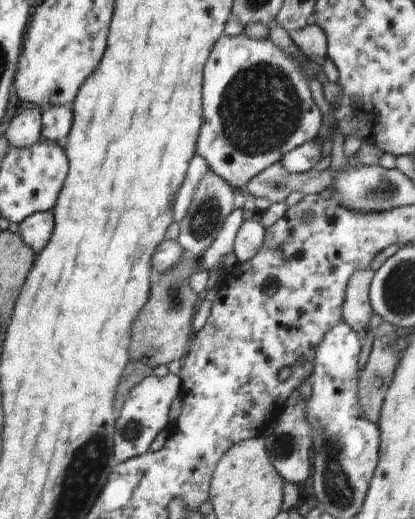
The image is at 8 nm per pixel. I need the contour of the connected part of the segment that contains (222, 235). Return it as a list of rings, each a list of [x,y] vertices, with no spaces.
[[[236,210],[226,217],[220,233],[218,233],[216,239],[206,248],[206,251],[199,259],[201,269],[209,273],[210,269],[220,265],[223,257],[226,257],[228,253],[233,251],[233,243],[242,223],[244,223],[242,210]]]

